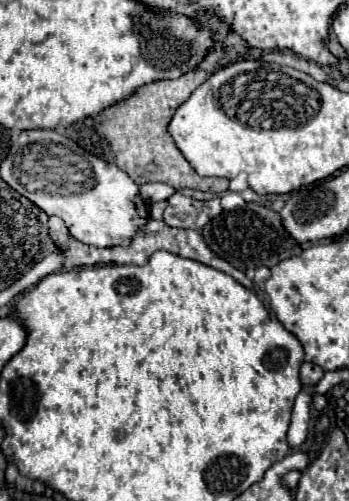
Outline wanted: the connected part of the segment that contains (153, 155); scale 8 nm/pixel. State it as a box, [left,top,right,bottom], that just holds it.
[66,69,228,193]

